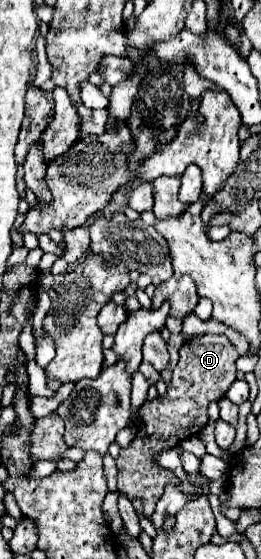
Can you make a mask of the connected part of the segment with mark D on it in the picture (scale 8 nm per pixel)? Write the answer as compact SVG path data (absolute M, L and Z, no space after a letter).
M204 334L186 340L186 346L180 348L180 360L172 370L172 380L168 382L168 390L164 396L158 396L146 402L140 410L140 434L136 440L120 452L115 460L118 466L118 492L124 494L130 502L134 498L142 500L144 516L148 518L164 488L168 484L176 484L178 478L156 464L154 456L174 448L178 442L198 434L208 424L208 404L212 400L224 398L230 384L236 380L236 358L238 352L224 336Z

